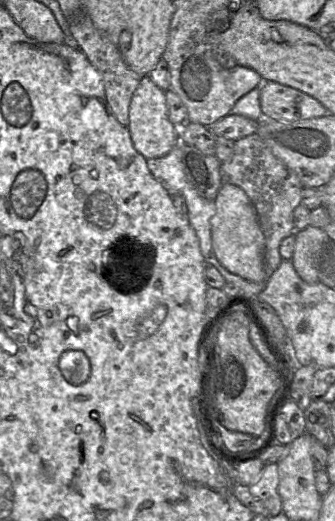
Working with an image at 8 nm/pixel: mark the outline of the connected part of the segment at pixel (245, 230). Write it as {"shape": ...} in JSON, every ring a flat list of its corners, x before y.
{"shape":[[224,183,215,198,215,205,216,213,211,218,211,235,217,260,233,274,249,281,265,283,265,236,250,198,239,186]]}

